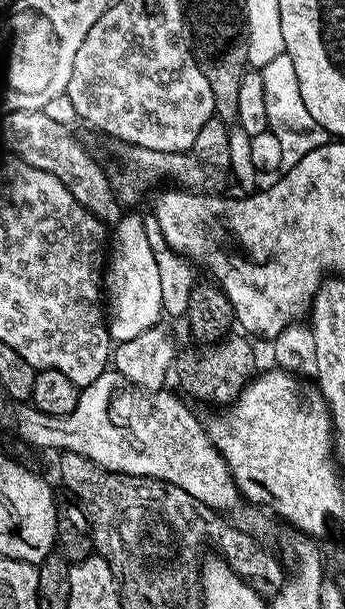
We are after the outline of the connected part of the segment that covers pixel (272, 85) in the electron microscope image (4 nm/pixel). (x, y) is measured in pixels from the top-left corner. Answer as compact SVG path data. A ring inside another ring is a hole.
M285 54L276 56L268 65L261 67L260 73L264 80L264 104L268 107L268 124L280 140L280 152L282 153L282 170L290 170L308 152L316 148L325 146L328 135L316 120L312 120L312 112L308 112L308 107L304 105L304 100L300 97L300 84L296 80L296 68L292 68L292 60Z

